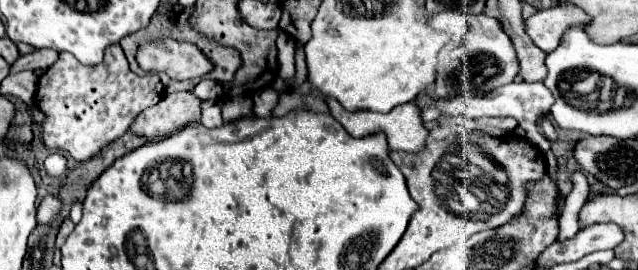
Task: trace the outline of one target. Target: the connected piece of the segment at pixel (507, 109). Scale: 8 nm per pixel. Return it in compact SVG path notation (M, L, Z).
M509 83L507 87L499 87L497 91L491 91L491 95L483 95L483 97L473 97L473 95L459 95L459 99L439 99L435 101L433 107L423 109L423 121L425 123L433 123L439 117L463 117L463 119L473 119L473 117L513 117L517 119L519 127L523 127L527 131L527 141L531 145L535 145L539 151L543 151L541 147L549 149L549 141L537 131L537 121L541 117L545 117L549 113L553 105L553 95L551 91L543 85L543 83Z

